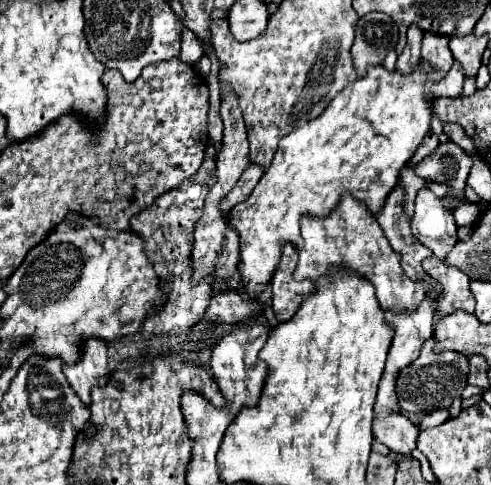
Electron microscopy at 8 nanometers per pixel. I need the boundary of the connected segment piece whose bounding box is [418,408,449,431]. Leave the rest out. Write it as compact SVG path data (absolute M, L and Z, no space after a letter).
M440 408L440 410L434 410L434 412L430 412L430 414L427 414L418 425L418 428L422 431L428 428L438 426L448 419L448 408Z

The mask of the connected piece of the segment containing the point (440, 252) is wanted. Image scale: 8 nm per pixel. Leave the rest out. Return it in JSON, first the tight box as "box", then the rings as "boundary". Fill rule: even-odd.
{"box":[412,188,458,258],"boundary":[[[428,188],[418,190],[414,200],[412,234],[424,246],[428,246],[434,252],[434,256],[444,258],[458,242],[456,230],[458,226],[454,222],[454,216],[444,206],[444,202]]]}

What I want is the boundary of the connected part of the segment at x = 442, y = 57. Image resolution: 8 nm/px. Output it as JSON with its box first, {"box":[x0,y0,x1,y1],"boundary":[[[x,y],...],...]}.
{"box":[422,32,452,74],"boundary":[[[424,32],[424,42],[422,42],[422,58],[428,58],[432,66],[440,66],[444,74],[452,66],[452,52],[448,48],[448,36],[444,34],[432,34]]]}

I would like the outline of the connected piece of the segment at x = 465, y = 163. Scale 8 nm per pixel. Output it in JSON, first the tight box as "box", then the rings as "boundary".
{"box":[414,142,472,198],"boundary":[[[446,142],[440,144],[430,156],[420,160],[414,172],[424,180],[450,184],[452,186],[450,196],[464,198],[464,186],[470,168],[472,168],[472,156],[468,156],[454,142]]]}

